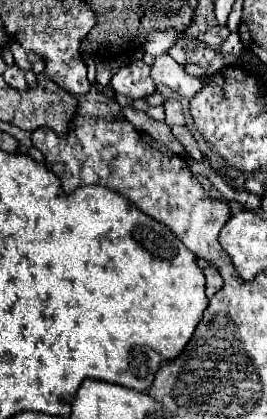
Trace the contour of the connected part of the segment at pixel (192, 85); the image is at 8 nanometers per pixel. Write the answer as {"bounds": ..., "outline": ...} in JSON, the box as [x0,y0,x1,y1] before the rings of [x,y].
{"bounds":[152,55,202,99],"outline":[[[160,55],[154,61],[152,67],[152,79],[154,83],[162,83],[168,85],[172,91],[176,91],[178,95],[192,99],[198,89],[202,89],[202,77],[192,77],[188,73],[184,73],[182,65],[178,65],[170,55]]]}

